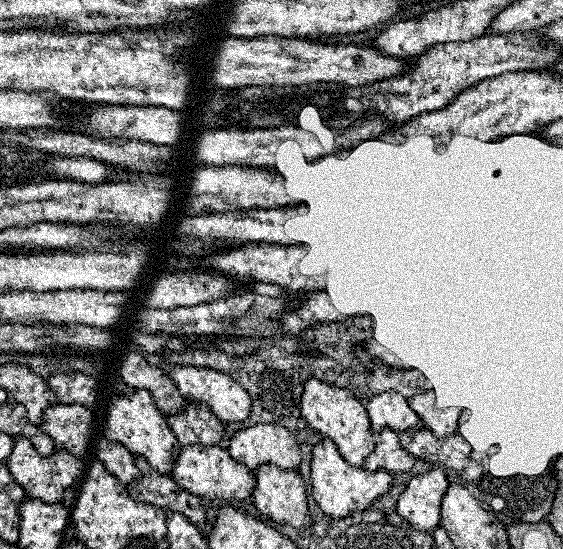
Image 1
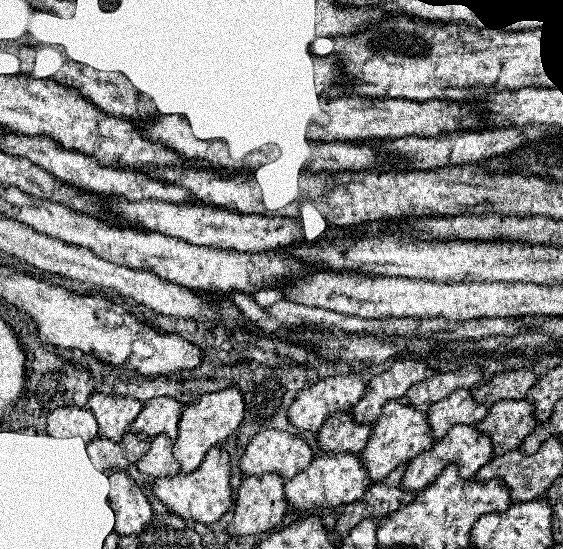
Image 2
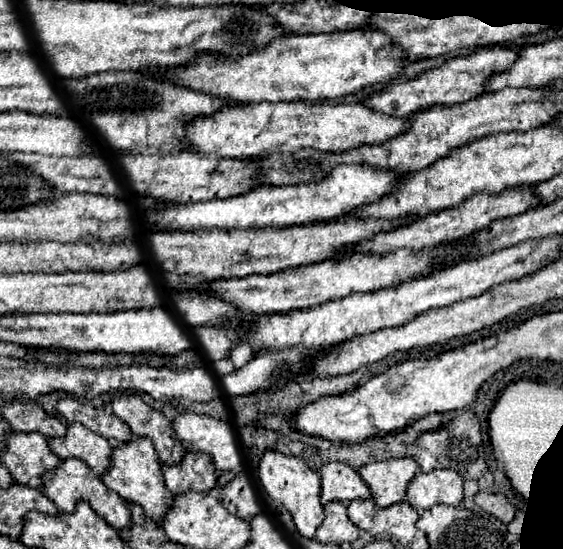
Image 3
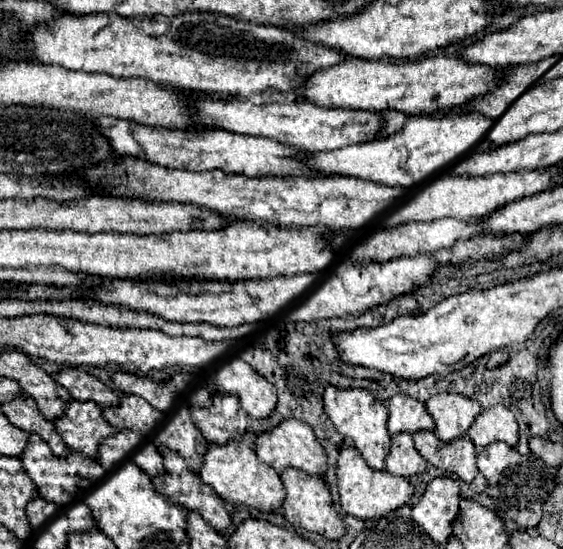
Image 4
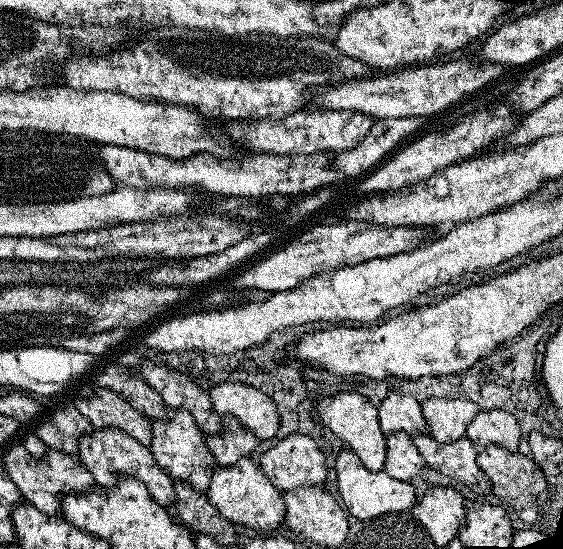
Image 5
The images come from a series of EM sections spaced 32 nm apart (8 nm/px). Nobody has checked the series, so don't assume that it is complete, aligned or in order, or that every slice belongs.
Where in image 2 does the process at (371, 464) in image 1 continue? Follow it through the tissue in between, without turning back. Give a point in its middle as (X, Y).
(158, 461)

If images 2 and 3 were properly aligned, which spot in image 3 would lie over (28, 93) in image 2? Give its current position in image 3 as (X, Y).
(498, 152)

